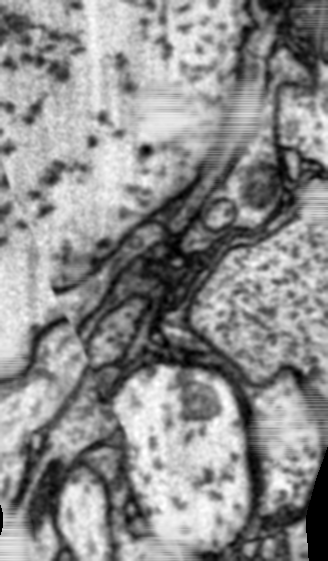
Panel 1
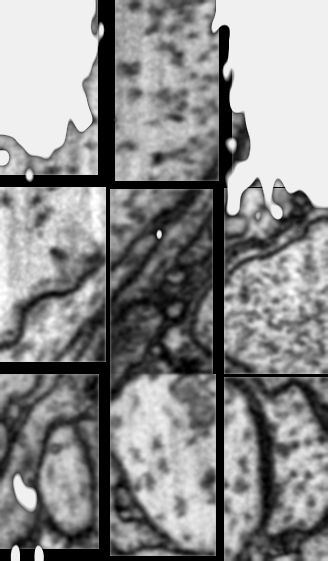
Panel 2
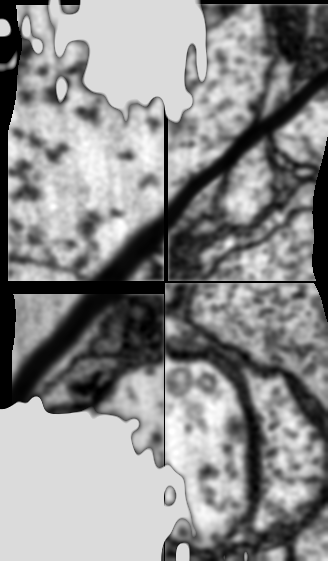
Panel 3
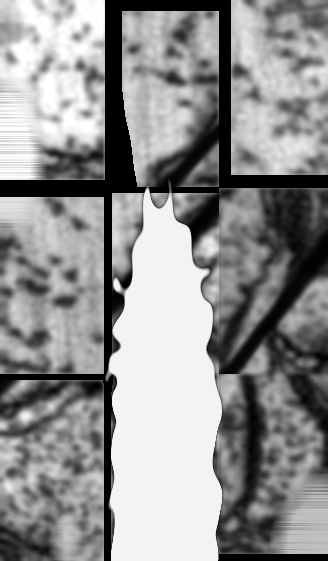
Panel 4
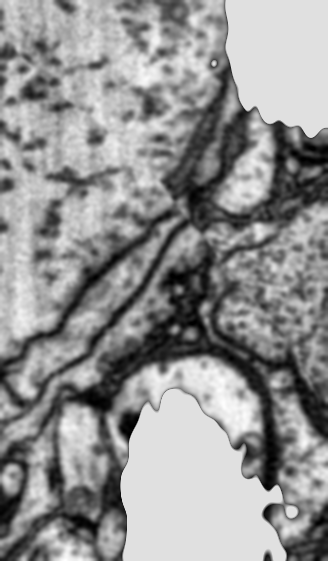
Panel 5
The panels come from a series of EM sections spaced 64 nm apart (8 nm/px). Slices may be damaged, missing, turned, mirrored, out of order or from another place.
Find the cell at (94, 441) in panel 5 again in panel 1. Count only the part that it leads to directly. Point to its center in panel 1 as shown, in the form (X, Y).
(83, 506)

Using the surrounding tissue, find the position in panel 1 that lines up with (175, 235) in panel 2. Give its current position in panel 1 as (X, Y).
(174, 219)

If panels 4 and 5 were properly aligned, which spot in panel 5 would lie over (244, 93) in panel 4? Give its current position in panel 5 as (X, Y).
(105, 84)

